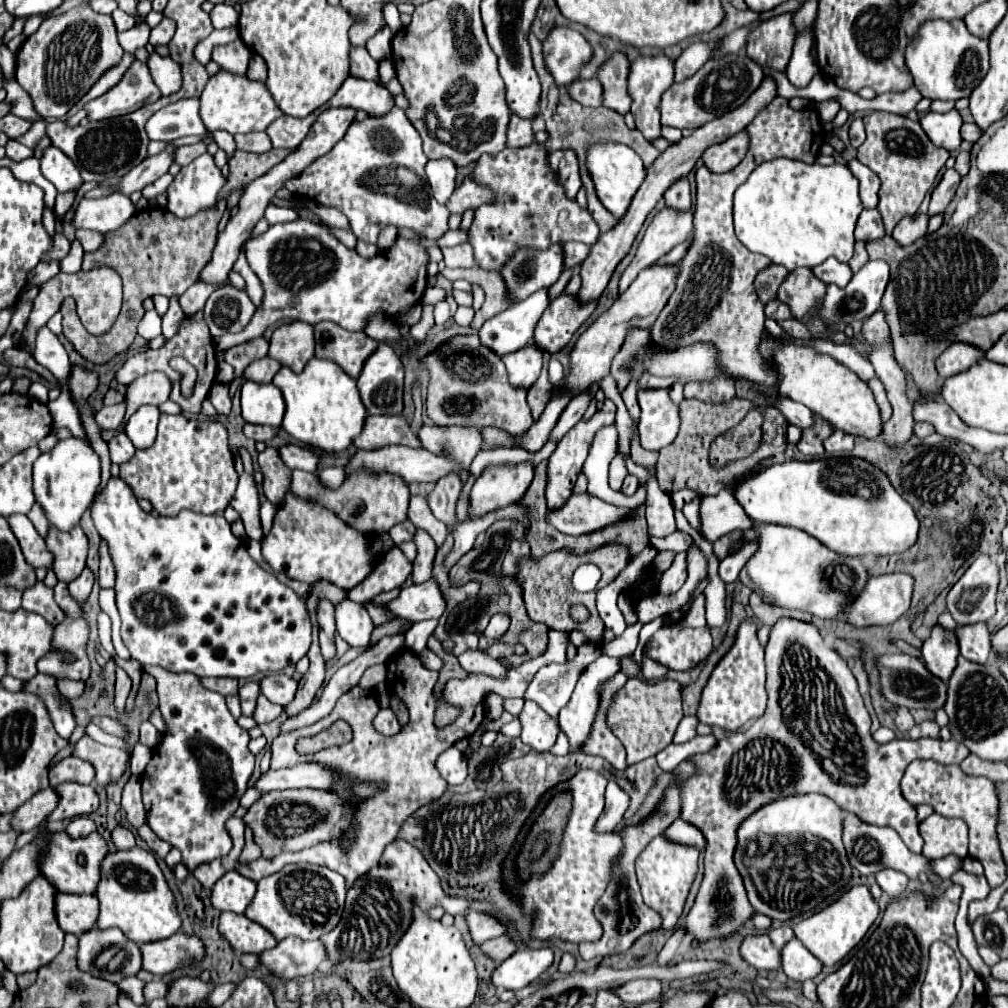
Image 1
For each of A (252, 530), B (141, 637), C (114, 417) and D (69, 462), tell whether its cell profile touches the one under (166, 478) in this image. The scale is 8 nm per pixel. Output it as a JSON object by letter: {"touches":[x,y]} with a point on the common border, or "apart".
{"A":{"touches":[234,491]},"B":{"touches":[191,510]},"C":"apart","D":"apart"}

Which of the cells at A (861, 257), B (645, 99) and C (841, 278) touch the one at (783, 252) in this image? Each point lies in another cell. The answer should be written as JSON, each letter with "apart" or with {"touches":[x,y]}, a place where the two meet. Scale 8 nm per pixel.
{"A":{"touches":[853,251]},"B":"apart","C":{"touches":[830,257]}}

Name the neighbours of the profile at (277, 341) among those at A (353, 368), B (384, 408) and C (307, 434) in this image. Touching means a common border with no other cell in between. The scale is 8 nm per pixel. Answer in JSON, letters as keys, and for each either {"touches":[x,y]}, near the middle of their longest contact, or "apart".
{"A":{"touches":[314,340]},"B":"apart","C":{"touches":[301,370]}}

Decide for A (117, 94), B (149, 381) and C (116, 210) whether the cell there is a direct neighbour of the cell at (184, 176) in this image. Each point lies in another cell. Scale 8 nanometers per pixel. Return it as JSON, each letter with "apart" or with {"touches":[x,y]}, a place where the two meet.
{"A":"apart","B":"apart","C":"apart"}

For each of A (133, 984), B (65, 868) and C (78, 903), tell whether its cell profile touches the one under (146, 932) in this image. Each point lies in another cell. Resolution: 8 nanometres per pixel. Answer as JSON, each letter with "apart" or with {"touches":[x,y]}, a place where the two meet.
{"A":"apart","B":{"touches":[100,872]},"C":{"touches":[98,908]}}

